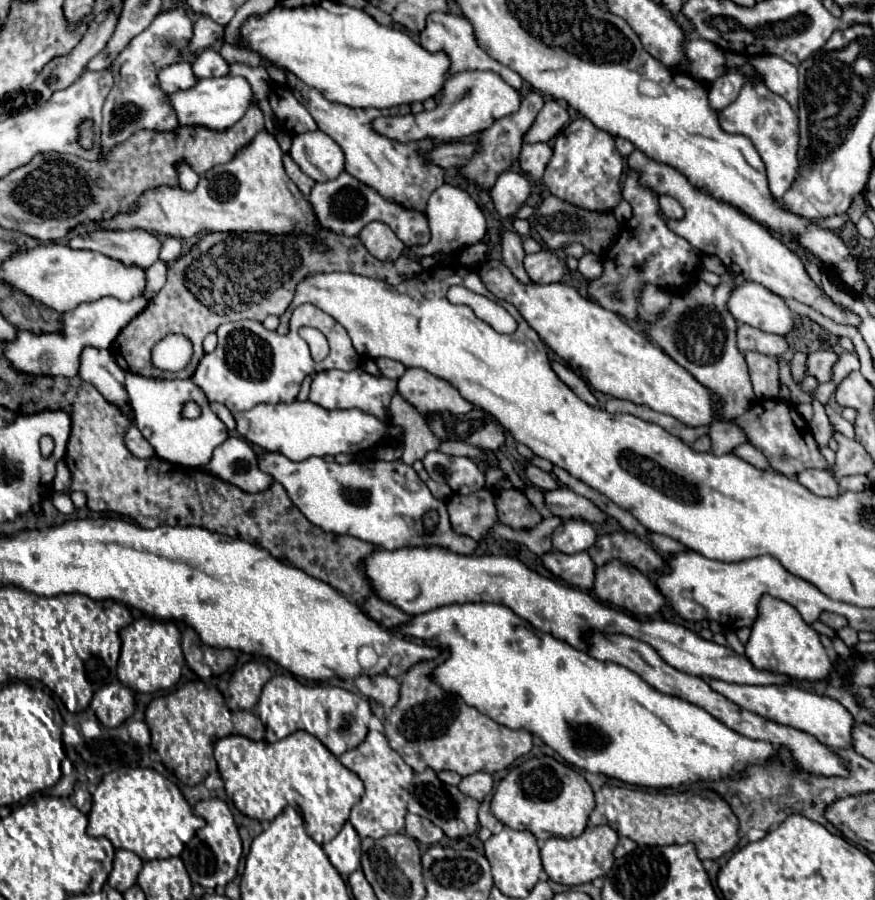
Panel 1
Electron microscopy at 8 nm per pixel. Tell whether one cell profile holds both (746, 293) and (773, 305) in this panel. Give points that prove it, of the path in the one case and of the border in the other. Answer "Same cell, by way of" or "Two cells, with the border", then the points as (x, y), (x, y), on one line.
Same cell, by way of (757, 303)

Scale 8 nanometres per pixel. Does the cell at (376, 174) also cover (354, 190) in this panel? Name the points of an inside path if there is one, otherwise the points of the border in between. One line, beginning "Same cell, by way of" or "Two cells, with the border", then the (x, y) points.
Two cells, with the border (344, 171), (349, 172), (351, 176), (355, 176), (361, 182), (367, 183), (367, 186), (378, 190), (379, 194), (383, 195), (383, 198), (403, 204)

